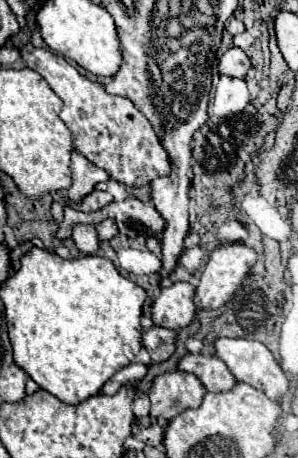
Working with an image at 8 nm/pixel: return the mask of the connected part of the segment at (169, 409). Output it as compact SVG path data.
M183 371L163 373L153 379L153 385L149 389L151 417L165 417L167 421L171 421L175 415L199 407L203 395L205 387L195 375Z

